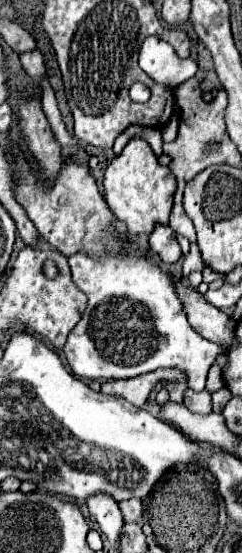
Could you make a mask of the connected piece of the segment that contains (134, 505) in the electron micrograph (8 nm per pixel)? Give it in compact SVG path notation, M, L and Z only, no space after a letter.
M140 499L122 501L120 511L124 515L124 521L138 521L142 517L142 501Z

